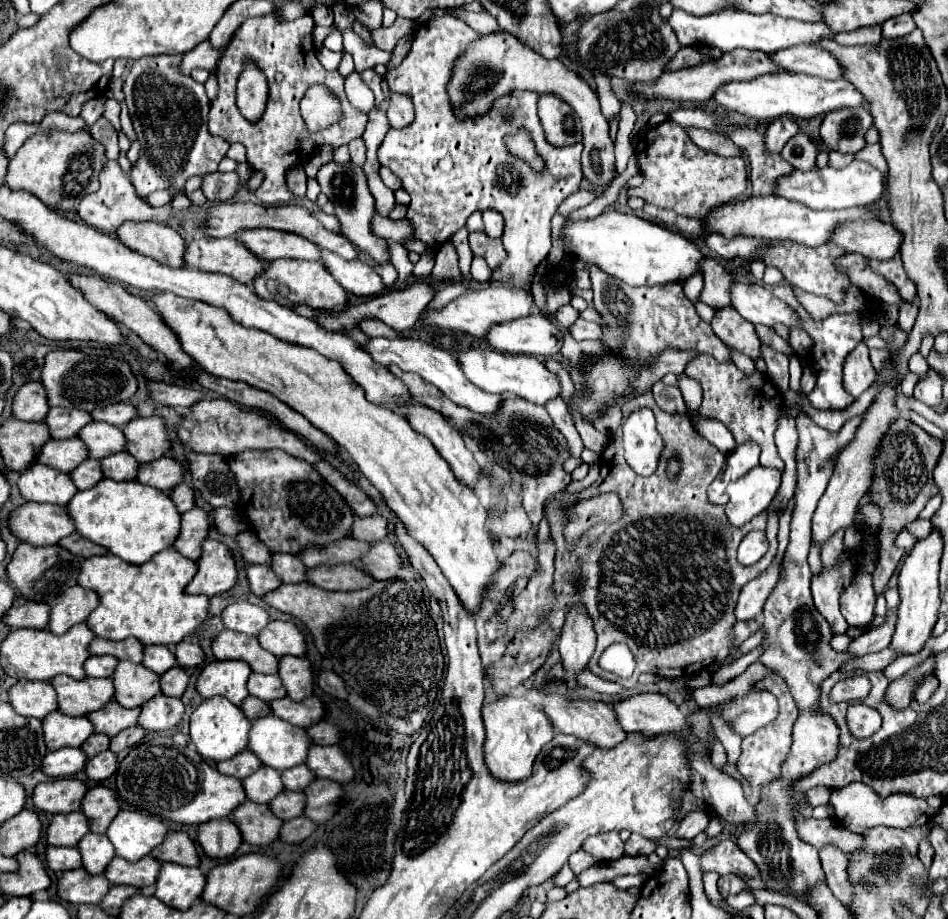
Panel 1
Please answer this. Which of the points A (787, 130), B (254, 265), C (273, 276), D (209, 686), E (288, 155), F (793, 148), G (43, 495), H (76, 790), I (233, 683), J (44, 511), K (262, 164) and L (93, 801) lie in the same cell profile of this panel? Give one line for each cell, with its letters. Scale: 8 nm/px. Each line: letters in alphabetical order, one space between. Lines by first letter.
A
B
C
D I
E K
F
G
H
J
L

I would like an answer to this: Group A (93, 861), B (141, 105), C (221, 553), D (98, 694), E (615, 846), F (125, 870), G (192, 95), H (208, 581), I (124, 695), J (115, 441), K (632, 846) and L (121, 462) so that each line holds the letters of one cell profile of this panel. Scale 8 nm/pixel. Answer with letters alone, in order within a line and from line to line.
A
B G
C H
D
E
F
I
J
K
L

